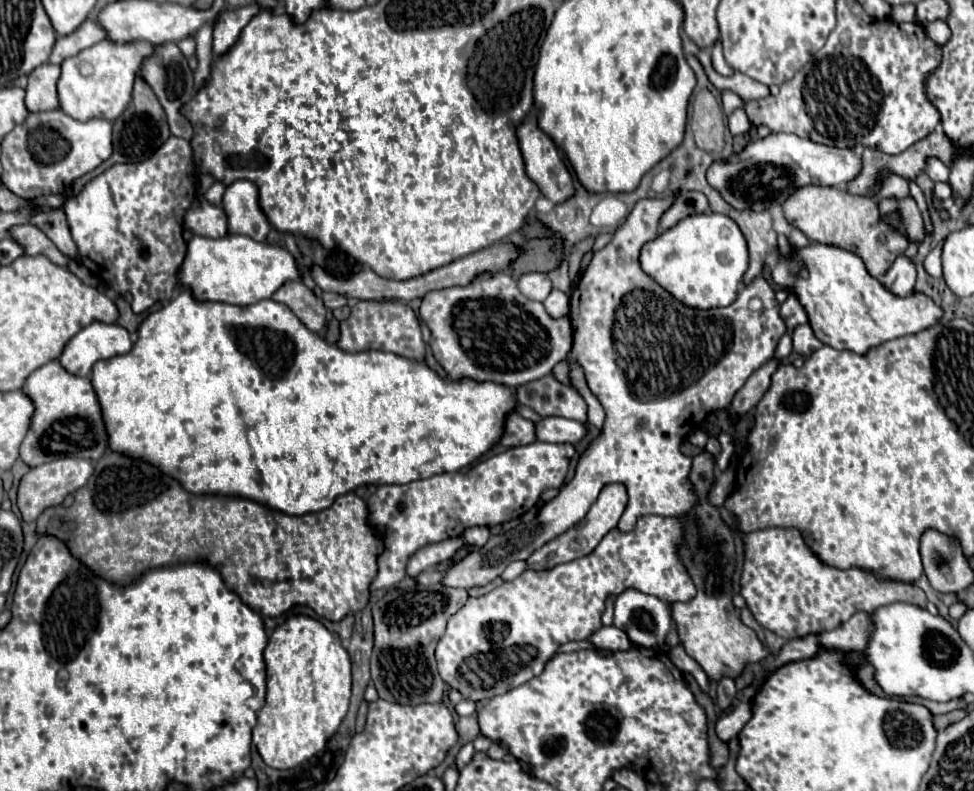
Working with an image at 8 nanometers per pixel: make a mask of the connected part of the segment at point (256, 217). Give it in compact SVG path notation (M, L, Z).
M235 181L225 189L223 211L227 215L229 233L265 241L271 227L259 207L257 187L251 181Z

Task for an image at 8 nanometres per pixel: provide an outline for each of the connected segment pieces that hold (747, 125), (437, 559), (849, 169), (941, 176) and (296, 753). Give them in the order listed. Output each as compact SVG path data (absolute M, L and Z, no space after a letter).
M735 109L729 115L729 131L733 135L739 135L739 133L747 133L749 129L751 129L751 121L749 121L747 113L743 109Z
M453 537L441 541L441 543L433 543L433 545L427 545L427 547L421 547L411 559L409 559L409 565L407 565L407 575L415 577L417 573L441 563L441 561L447 561L453 557L453 553L460 549L464 545L461 537Z
M769 133L767 137L757 137L755 141L749 141L747 147L741 153L733 153L725 161L715 161L707 169L707 183L719 191L719 195L729 203L733 209L743 211L765 211L773 205L783 205L793 189L805 187L805 185L831 185L831 187L845 187L853 177L857 177L857 171L861 171L861 157L857 157L851 149L839 149L829 145L813 143L811 139L801 139L791 133Z
M929 157L927 159L925 173L931 177L933 183L937 183L937 181L943 181L945 183L949 179L949 167L941 159L937 159L937 157Z
M307 615L283 621L265 647L267 701L257 715L253 743L269 767L297 767L319 753L347 715L351 661L341 641Z

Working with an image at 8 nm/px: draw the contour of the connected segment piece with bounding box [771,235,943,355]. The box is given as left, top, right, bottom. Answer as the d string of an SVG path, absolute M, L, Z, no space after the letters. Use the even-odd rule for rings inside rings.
M779 235L777 263L771 271L771 277L775 285L787 287L799 299L815 337L833 349L851 349L861 355L861 351L877 347L877 343L923 331L925 327L937 323L943 315L941 307L937 307L923 293L895 297L865 271L861 257L841 247L809 243L807 247L799 247L791 257L789 255L791 245L785 235ZM805 267L807 279L799 275L799 271Z

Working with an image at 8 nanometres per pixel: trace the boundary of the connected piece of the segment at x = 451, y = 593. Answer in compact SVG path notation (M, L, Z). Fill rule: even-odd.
M417 585L413 589L393 587L371 605L375 643L371 653L373 685L381 699L399 705L421 705L443 701L445 683L437 673L435 647L445 633L449 615L457 613L469 595L467 589L443 585Z

